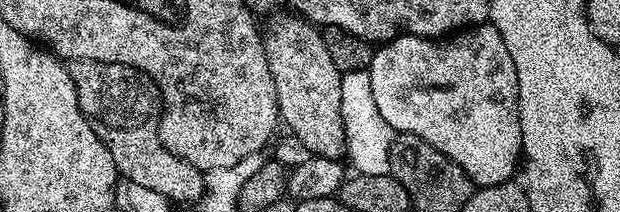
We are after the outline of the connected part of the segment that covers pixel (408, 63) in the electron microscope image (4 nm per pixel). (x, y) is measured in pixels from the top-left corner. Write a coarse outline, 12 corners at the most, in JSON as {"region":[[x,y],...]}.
{"region":[[490,23],[371,54],[373,99],[476,186],[516,176],[517,71]]}

